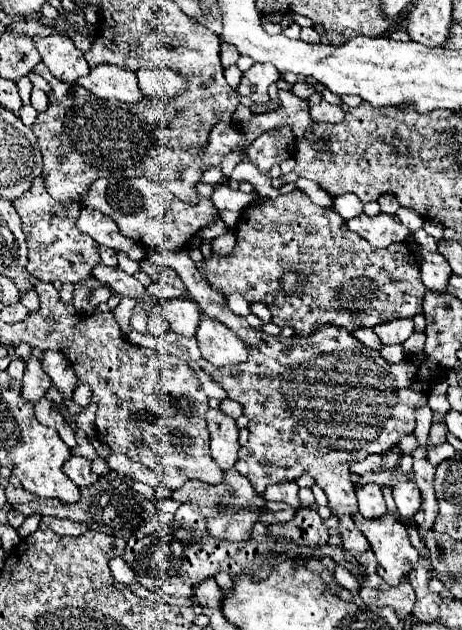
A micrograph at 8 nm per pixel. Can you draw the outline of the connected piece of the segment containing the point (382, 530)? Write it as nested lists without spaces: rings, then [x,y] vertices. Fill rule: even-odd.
[[[354,513],[354,523],[366,535],[366,539],[368,539],[368,543],[370,543],[374,555],[376,555],[376,561],[380,565],[378,575],[388,585],[398,585],[400,579],[402,579],[402,575],[408,575],[414,569],[414,565],[418,563],[418,559],[420,559],[418,551],[410,545],[406,525],[402,521],[398,521],[392,513],[386,513],[382,517],[378,517],[378,519],[366,519],[360,513]]]

